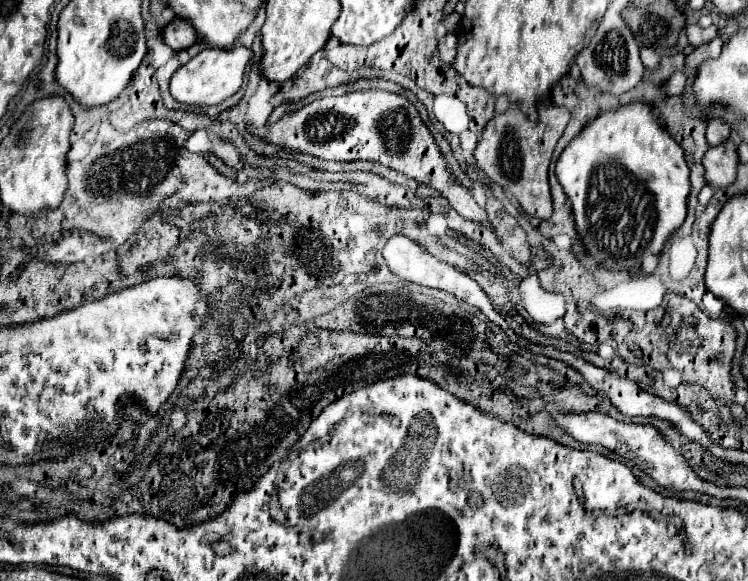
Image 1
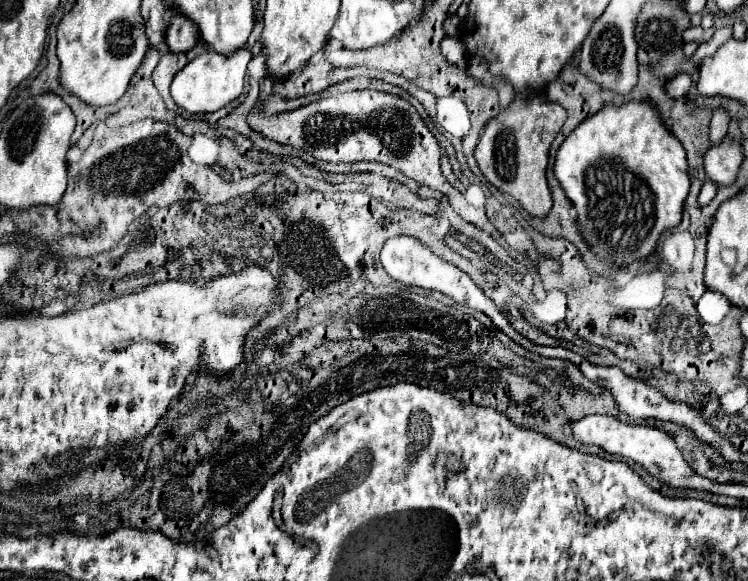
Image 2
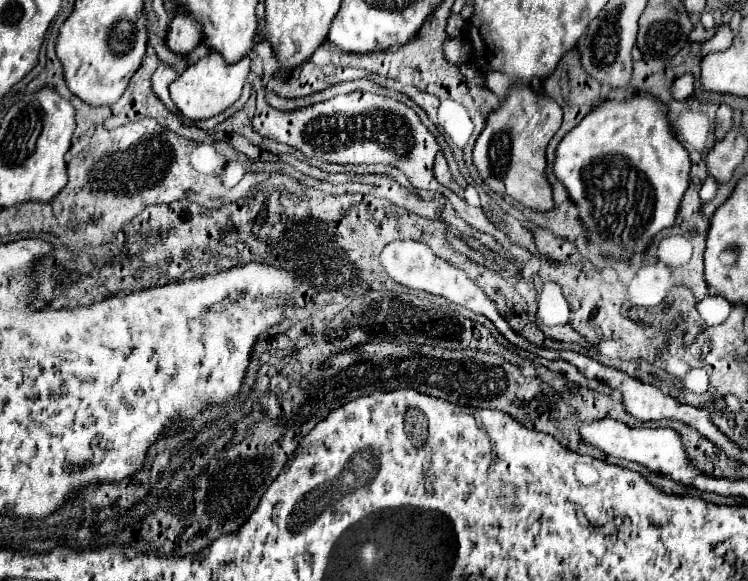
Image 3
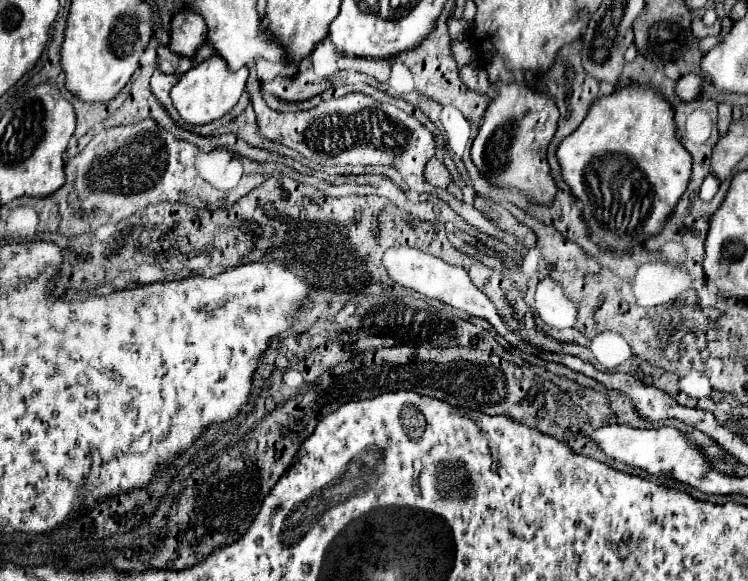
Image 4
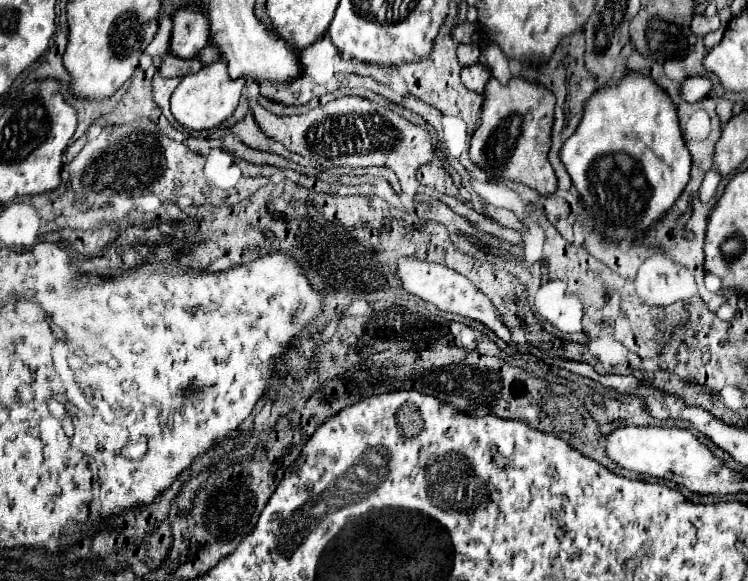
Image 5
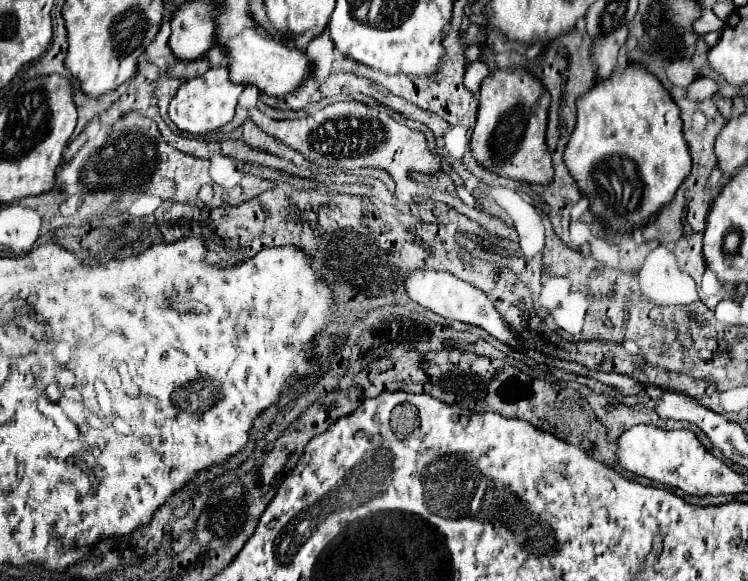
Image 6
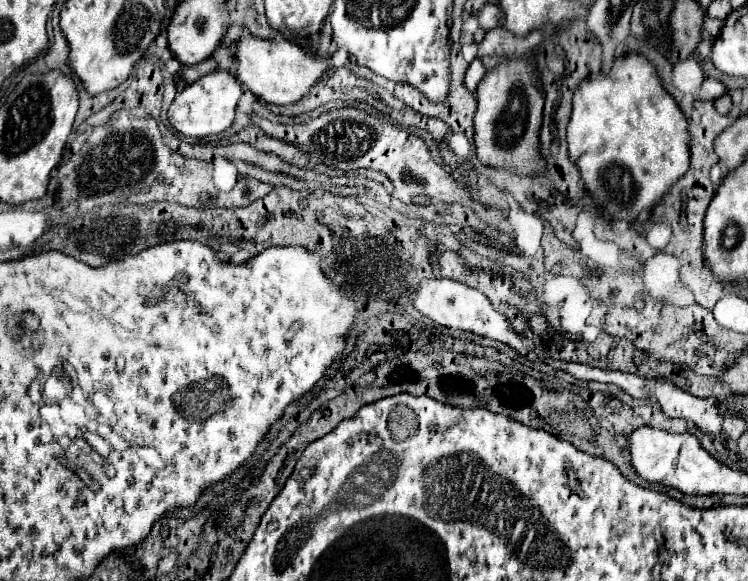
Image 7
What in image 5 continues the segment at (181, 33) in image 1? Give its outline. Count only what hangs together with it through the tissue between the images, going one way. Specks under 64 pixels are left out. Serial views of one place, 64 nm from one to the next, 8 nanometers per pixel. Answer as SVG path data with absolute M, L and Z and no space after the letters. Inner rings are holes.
M182 8L172 18L172 54L178 58L196 58L208 44L210 24L200 8Z

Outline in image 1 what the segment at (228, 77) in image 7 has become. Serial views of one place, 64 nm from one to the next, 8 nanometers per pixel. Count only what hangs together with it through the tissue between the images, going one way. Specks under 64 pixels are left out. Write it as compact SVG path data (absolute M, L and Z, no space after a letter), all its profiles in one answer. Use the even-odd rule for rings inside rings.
M244 46L228 48L228 50L218 50L218 48L202 50L188 64L180 66L174 72L174 76L170 78L170 94L180 104L196 104L196 106L218 104L240 90L242 76L246 72L250 58L252 58L252 52Z

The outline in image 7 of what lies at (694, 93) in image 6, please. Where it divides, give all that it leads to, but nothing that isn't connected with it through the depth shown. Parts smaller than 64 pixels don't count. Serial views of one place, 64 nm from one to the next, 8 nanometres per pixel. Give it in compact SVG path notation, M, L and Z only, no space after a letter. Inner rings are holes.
M704 78L704 82L700 84L698 92L696 92L696 98L698 100L716 100L720 96L726 94L726 88L720 80L712 80L712 78Z

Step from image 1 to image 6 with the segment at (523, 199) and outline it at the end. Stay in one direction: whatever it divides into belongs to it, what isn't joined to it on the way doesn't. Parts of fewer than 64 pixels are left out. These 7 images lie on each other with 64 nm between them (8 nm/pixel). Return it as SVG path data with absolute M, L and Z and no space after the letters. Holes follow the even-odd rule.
M526 70L492 72L480 88L478 120L470 142L476 162L498 176L548 186L554 180L554 168L546 146L548 108L548 90Z

